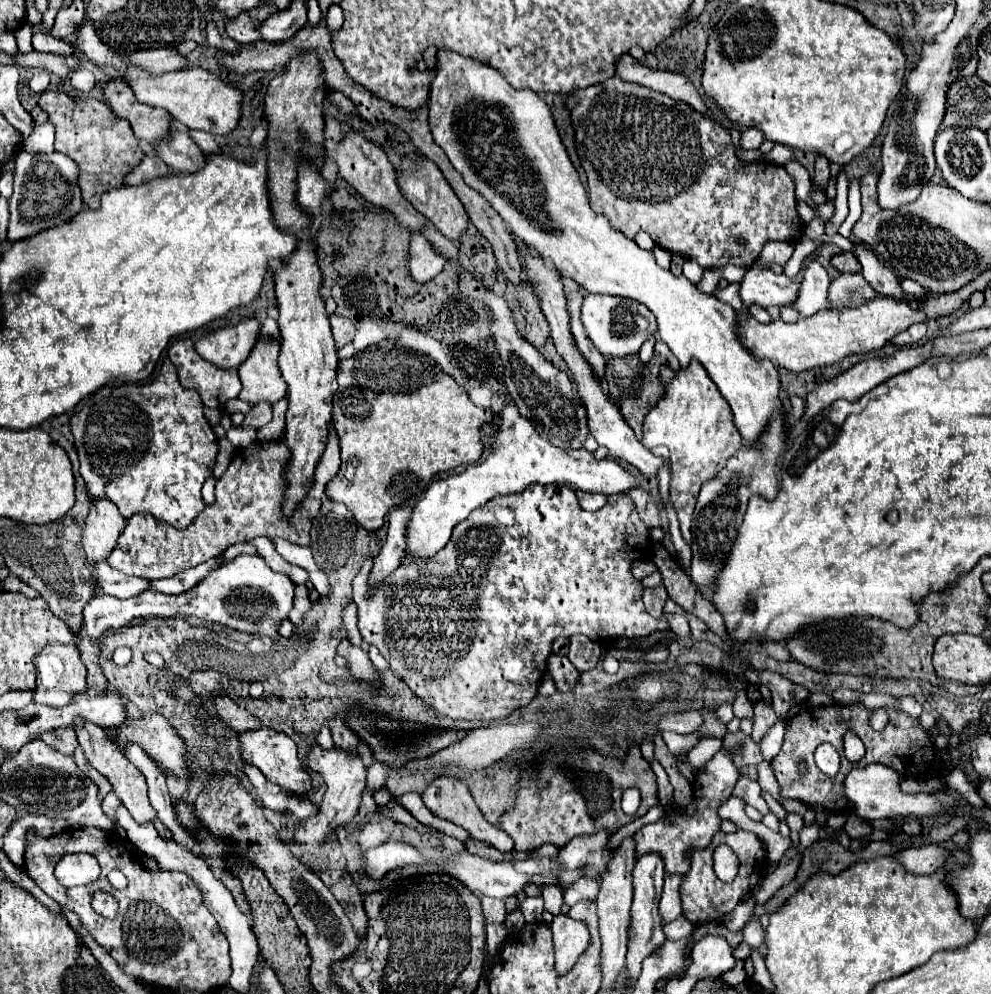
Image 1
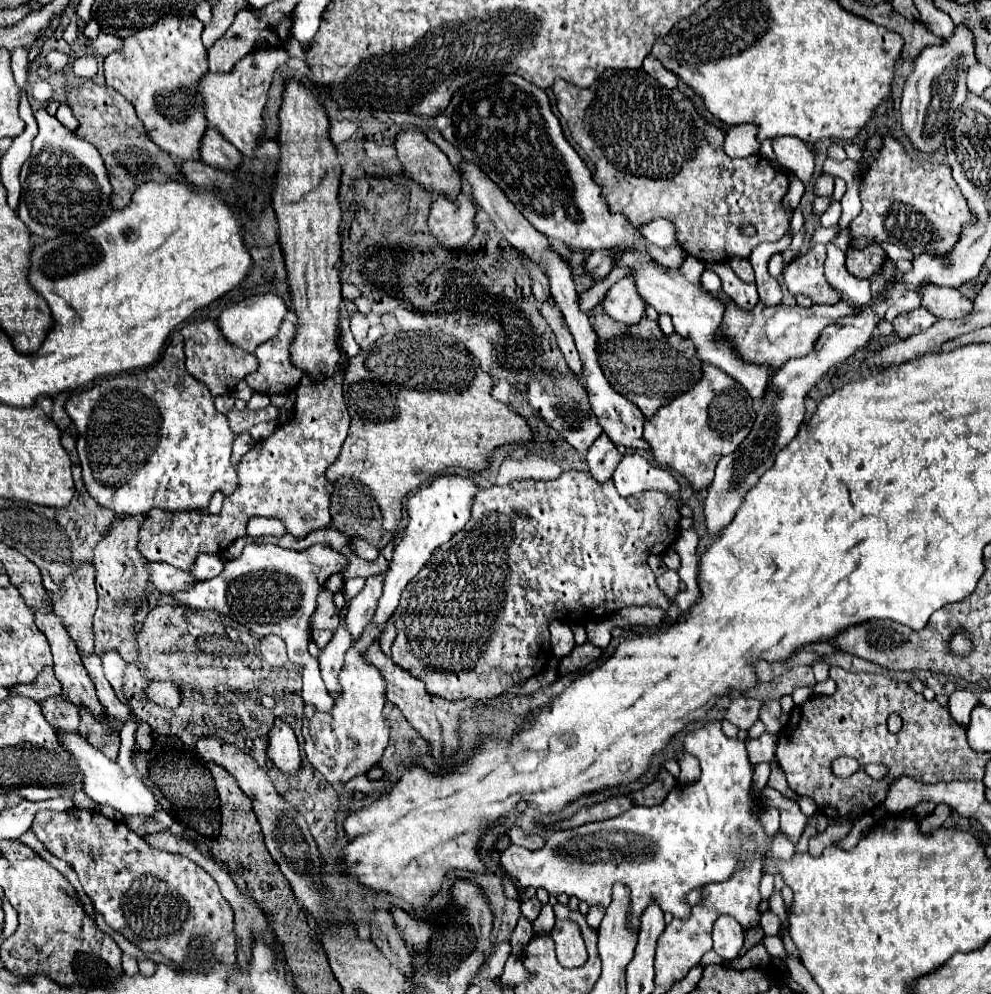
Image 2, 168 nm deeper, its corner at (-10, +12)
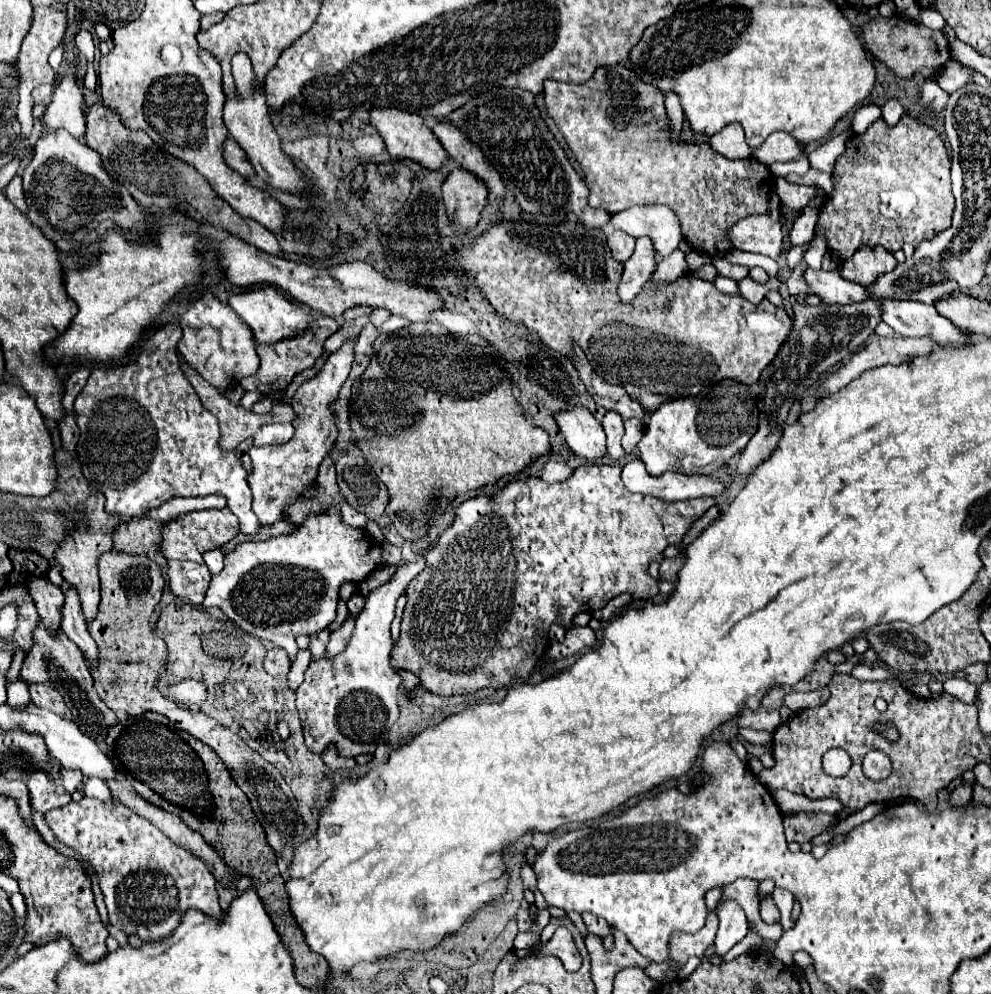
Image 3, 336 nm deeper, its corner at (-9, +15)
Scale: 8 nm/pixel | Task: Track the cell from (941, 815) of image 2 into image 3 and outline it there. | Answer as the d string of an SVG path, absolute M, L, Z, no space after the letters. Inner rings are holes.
M960 784L952 794L950 794L950 806L952 808L964 808L972 798L972 786Z

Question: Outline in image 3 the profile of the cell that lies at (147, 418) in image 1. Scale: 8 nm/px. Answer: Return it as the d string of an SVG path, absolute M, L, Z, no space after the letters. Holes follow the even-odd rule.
M168 324L156 330L156 334L142 344L142 352L134 364L112 370L92 370L86 386L74 402L76 424L80 428L76 454L84 478L90 482L92 490L104 494L106 510L122 514L126 520L142 518L146 510L158 508L174 496L206 496L214 494L216 488L228 488L228 484L248 500L248 492L244 492L246 470L236 456L220 448L220 424L216 416L202 406L196 390L188 378L184 378L176 352L180 336L180 324Z

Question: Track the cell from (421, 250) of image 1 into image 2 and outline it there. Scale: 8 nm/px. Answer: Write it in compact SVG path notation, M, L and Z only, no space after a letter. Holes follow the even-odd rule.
M459 193L455 201L439 195L433 201L429 215L429 229L441 241L443 247L455 249L465 245L475 233L475 213L477 205L469 195Z

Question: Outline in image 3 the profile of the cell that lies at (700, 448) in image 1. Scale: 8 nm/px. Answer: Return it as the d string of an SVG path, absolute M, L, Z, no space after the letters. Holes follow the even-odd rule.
M722 380L720 384L712 386L708 394L700 394L694 398L680 398L668 404L662 404L646 422L644 438L638 442L640 460L644 460L648 474L660 476L668 470L682 472L682 474L708 474L724 466L732 456L736 456L752 434L758 428L758 408L756 408L756 394L750 386L744 386L736 380Z

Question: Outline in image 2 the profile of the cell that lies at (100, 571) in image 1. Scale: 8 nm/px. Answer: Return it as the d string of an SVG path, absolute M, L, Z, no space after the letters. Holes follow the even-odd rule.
M149 563L149 575L153 579L153 587L157 587L161 593L187 591L197 583L197 579L189 571L171 567L167 563Z

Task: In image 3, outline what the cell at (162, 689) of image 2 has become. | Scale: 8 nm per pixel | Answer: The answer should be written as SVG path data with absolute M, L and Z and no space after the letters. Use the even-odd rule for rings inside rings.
M182 680L178 684L170 684L168 692L170 692L170 700L186 708L200 706L206 700L206 688L200 680Z

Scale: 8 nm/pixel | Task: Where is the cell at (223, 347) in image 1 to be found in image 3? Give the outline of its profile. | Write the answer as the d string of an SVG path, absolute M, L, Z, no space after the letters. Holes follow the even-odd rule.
M274 286L260 288L260 290L252 290L252 292L234 294L234 296L230 296L228 306L240 316L240 320L244 320L252 328L252 334L254 334L256 344L274 344L274 342L278 342L282 338L296 336L296 332L302 332L312 322L312 316L310 314L306 314L302 308L294 306Z

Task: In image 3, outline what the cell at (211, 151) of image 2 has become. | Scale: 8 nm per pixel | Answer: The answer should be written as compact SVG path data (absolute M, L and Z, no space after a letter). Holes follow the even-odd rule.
M228 138L226 142L224 142L224 160L226 160L226 164L232 168L232 170L236 170L240 176L244 176L244 178L248 178L248 176L252 176L254 174L254 168L252 168L252 164L248 162L248 156L246 156L246 152L236 144L236 140L232 140L232 138Z

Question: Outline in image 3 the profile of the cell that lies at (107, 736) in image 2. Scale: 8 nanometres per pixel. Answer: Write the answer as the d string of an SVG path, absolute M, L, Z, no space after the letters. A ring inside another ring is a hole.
M38 624L38 628L34 630L34 646L22 664L20 678L26 684L54 684L54 688L64 696L68 708L72 710L72 720L78 724L80 730L84 730L100 746L104 746L108 728L118 724L116 712L112 712L110 708L104 708L104 704L92 684L92 674L86 666L84 654L62 632L50 634L50 632L46 632L46 628L42 624Z

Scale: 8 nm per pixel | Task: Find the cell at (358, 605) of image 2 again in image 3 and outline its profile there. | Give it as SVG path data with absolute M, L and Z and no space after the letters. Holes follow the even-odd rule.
M350 614L350 616L344 620L344 624L342 624L336 632L330 634L330 642L328 642L328 646L326 646L326 656L334 656L336 652L340 652L340 650L346 648L348 640L350 640L350 636L352 636L352 624L356 624L356 618Z

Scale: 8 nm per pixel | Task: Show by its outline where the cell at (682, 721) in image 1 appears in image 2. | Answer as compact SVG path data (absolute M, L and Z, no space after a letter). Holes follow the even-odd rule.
M735 697L731 707L725 713L725 719L731 721L735 727L747 731L757 719L759 719L759 709L761 709L763 701L751 699L751 697Z

